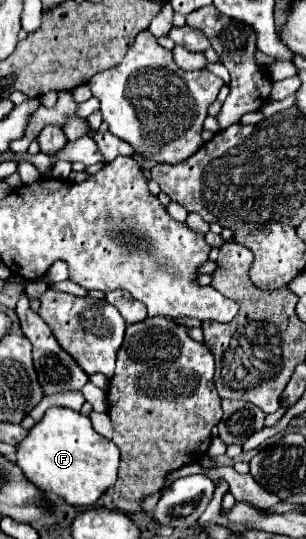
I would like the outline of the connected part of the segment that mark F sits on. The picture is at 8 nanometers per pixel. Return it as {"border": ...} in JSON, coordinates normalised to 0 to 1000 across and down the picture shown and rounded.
{"border":[[[229,757],[150,761],[144,776],[92,798],[92,809],[52,831],[52,861],[72,868],[78,883],[105,898],[118,898],[137,913],[176,913],[235,939],[301,939],[333,920],[333,913],[379,894],[386,853],[392,853],[392,839],[386,839],[379,824],[366,816],[327,809],[301,794],[301,783],[288,772],[275,772],[248,761],[229,761]]]}

